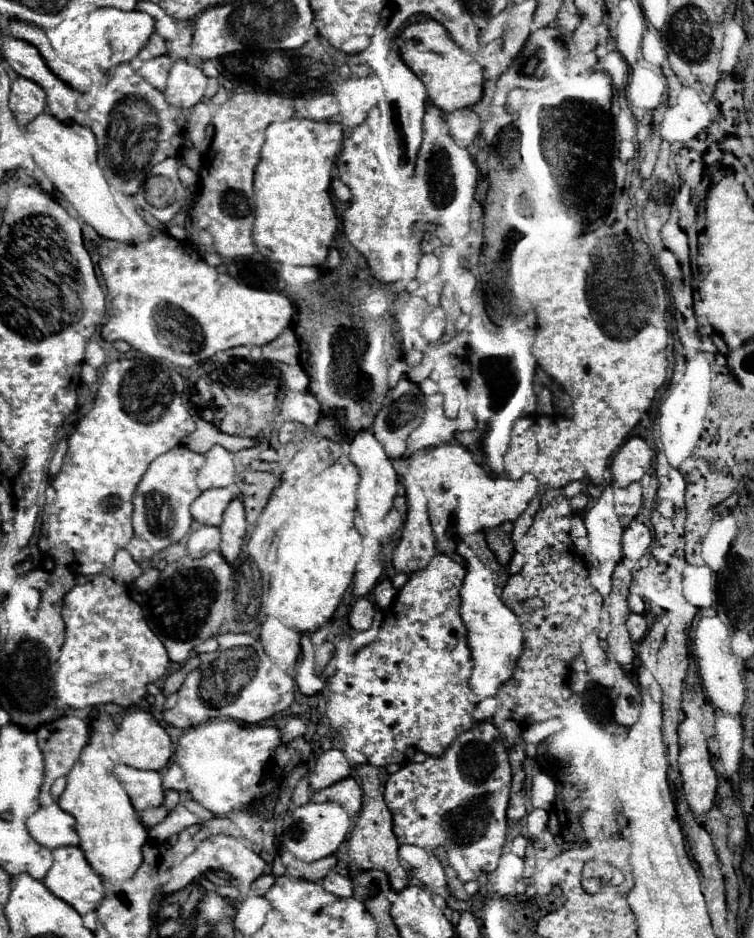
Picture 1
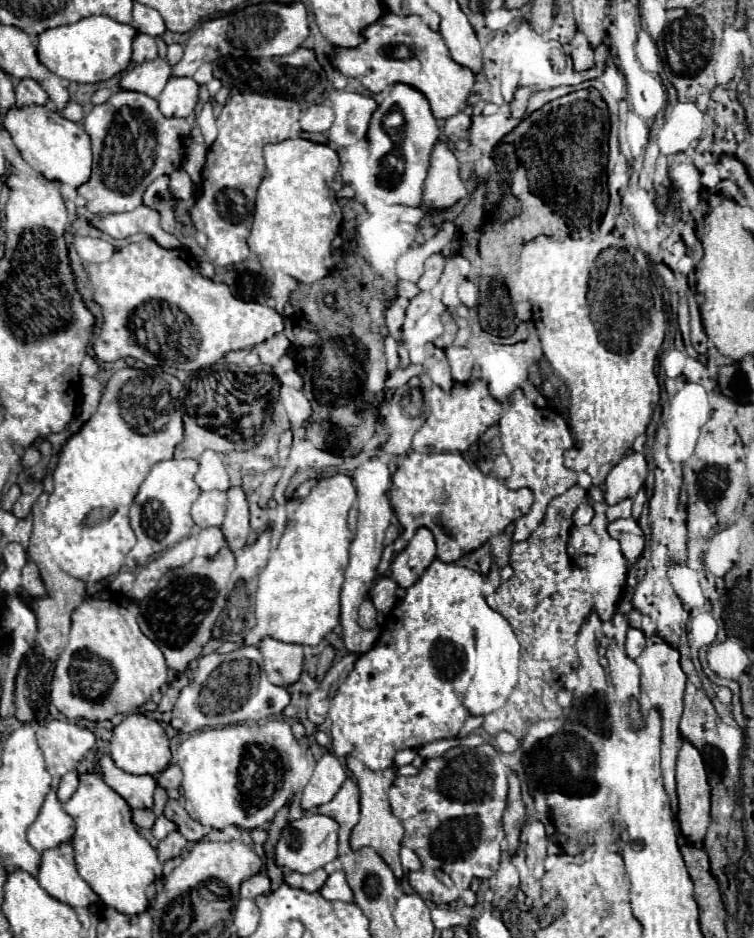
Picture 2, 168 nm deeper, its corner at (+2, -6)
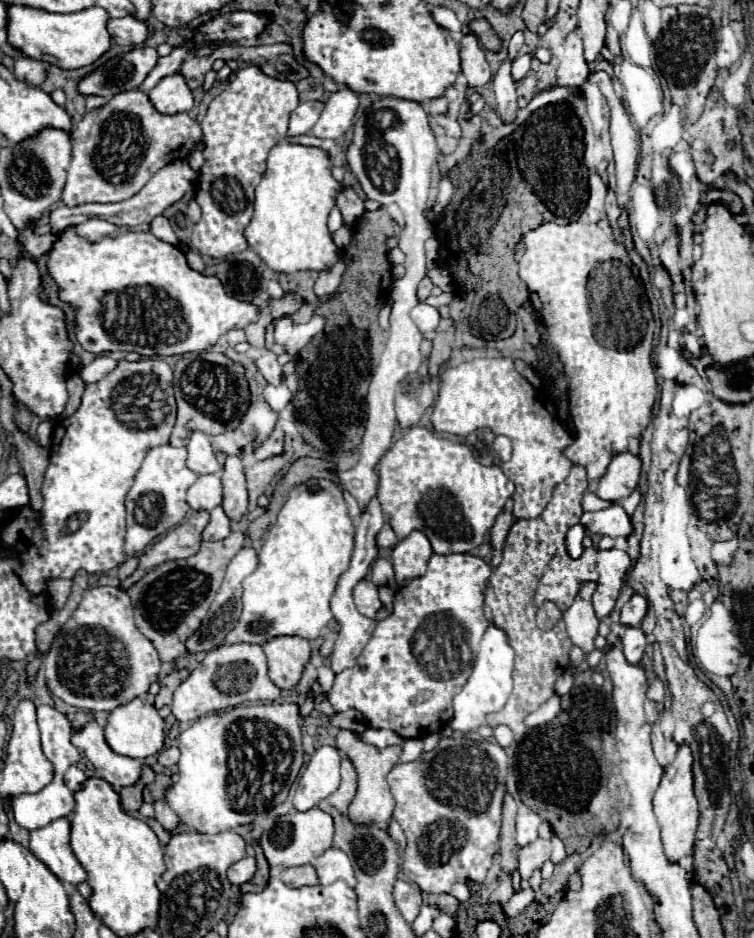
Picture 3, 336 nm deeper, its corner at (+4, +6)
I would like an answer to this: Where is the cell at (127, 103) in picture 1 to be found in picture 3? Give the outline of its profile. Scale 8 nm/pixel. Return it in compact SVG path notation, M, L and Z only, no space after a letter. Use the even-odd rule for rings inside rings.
M139 89L119 93L105 107L87 111L83 119L73 125L71 141L73 141L73 159L61 197L61 203L65 203L67 207L75 207L81 203L125 201L133 197L151 179L155 171L159 171L171 161L187 159L193 151L203 151L205 147L201 125L195 119L191 119L187 113L179 113L179 115L157 113L157 109L151 105L147 95Z

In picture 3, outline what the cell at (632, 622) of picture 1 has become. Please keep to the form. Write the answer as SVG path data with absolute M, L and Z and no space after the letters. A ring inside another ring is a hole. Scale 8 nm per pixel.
M627 627L623 639L621 639L621 647L623 647L623 655L627 657L627 661L631 665L639 665L645 649L647 649L647 639L645 633L639 627Z

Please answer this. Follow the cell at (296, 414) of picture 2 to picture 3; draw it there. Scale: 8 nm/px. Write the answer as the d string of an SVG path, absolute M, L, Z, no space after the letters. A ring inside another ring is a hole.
M263 351L261 357L255 359L255 365L259 369L259 373L267 379L267 383L273 383L273 385L279 385L281 383L281 365L277 363L277 355L273 351Z

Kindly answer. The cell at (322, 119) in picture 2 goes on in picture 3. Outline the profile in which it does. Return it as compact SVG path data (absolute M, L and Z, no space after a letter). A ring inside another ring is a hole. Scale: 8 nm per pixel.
M307 101L301 103L289 117L289 129L287 129L287 137L295 137L295 135L305 135L313 129L313 125L317 123L319 115L323 111L323 103L321 101Z

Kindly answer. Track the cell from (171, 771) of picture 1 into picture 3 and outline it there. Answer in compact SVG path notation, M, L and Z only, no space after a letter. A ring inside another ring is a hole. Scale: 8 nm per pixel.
M169 747L169 749L163 749L161 753L159 753L159 763L163 765L163 767L171 767L171 765L175 765L179 761L179 749L177 747Z

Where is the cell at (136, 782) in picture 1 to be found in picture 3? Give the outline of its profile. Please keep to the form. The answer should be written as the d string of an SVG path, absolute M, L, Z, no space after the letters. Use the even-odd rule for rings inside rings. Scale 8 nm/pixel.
M89 721L83 729L73 729L71 743L83 751L83 755L87 753L87 759L93 763L99 777L111 783L115 791L119 791L119 787L133 785L141 775L141 761L115 753L107 745L97 721Z

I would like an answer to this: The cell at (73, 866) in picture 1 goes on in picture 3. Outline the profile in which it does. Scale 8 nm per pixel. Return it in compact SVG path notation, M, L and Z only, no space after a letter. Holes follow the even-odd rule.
M61 817L41 829L33 829L29 847L61 881L77 885L87 879L87 873L71 851L69 827L69 819Z

